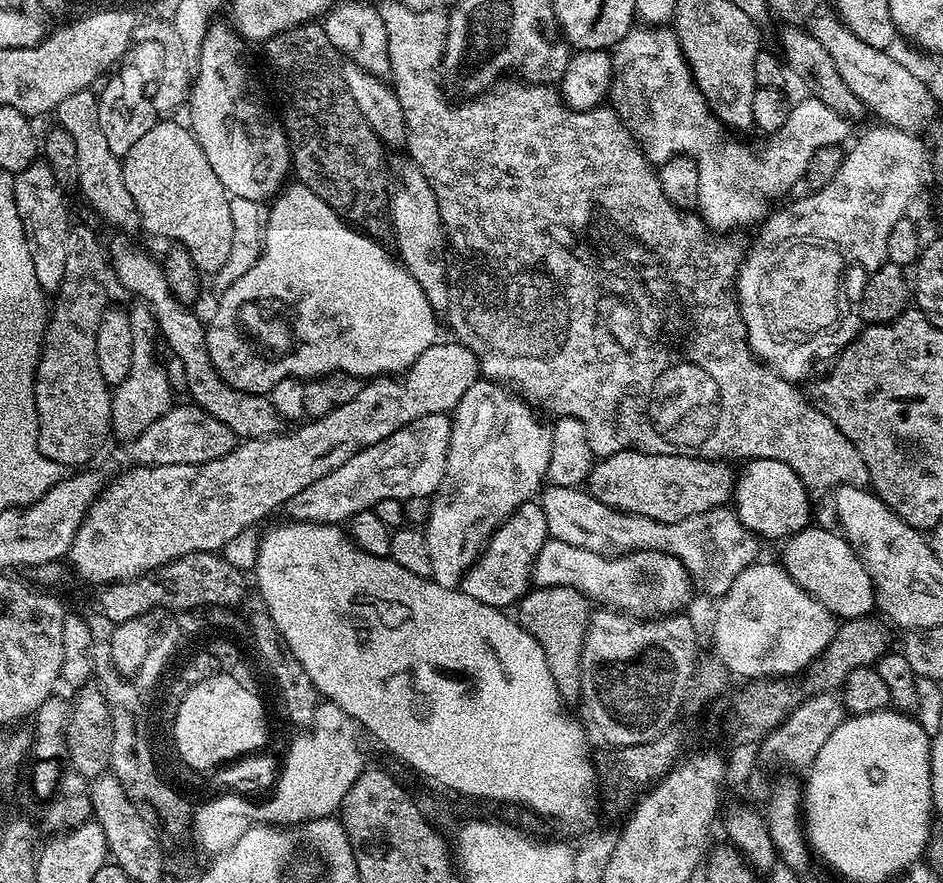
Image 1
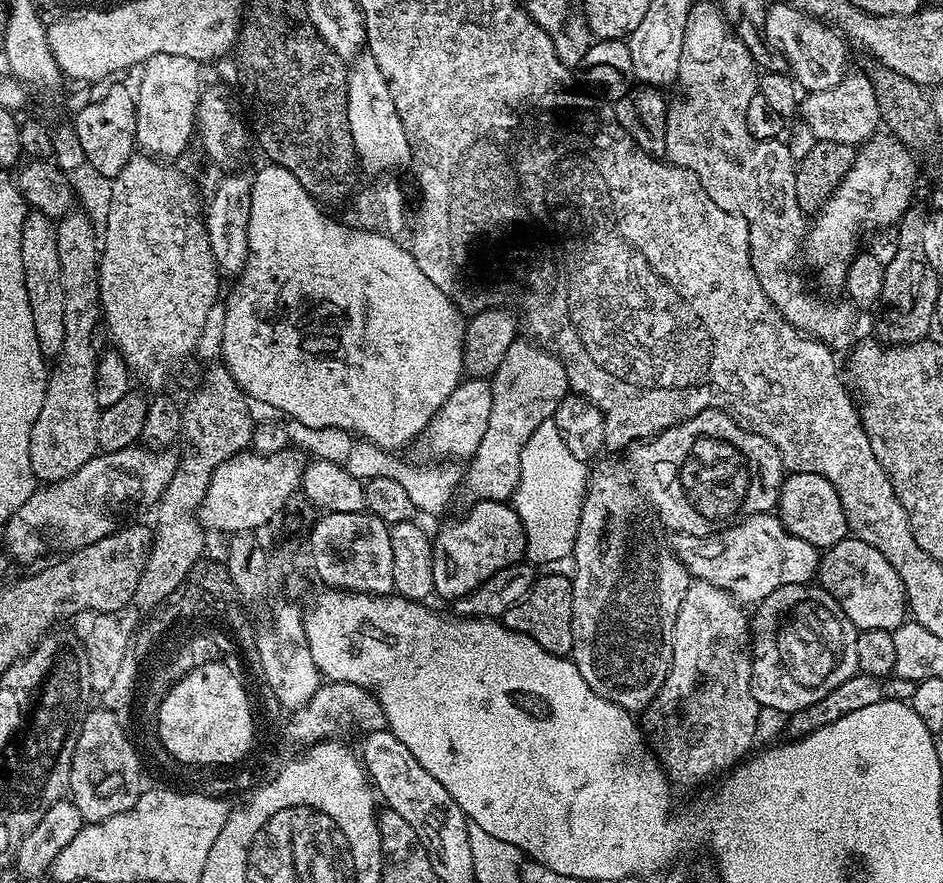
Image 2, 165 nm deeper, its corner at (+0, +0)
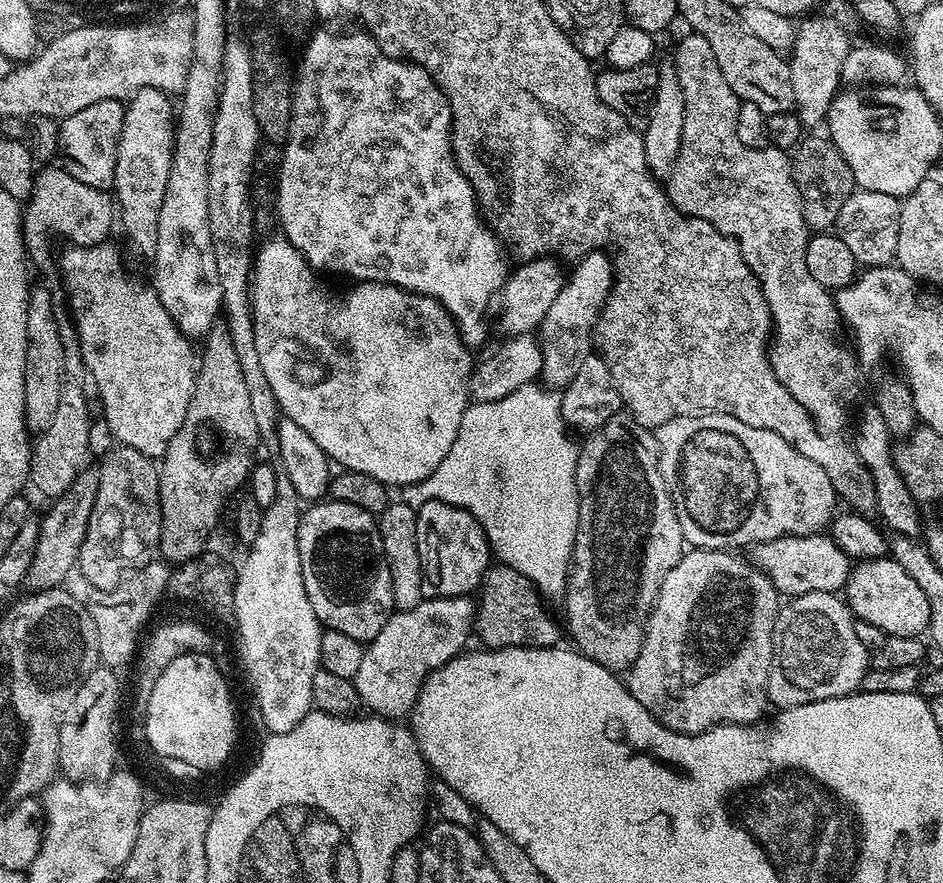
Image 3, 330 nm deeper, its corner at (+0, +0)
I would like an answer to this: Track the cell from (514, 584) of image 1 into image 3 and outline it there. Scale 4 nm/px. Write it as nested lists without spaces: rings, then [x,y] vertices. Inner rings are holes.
[[[430,500],[416,509],[416,525],[418,534],[423,538],[422,559],[427,587],[437,597],[471,597],[483,584],[484,575],[490,567],[488,539],[480,523],[466,510],[441,500]]]

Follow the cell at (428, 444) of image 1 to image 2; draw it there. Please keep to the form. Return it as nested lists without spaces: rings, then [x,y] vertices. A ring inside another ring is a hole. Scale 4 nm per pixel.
[[[471,377],[461,381],[430,420],[426,430],[413,441],[415,459],[420,462],[436,462],[443,459],[444,454],[451,454],[449,457],[454,460],[471,459],[481,445],[482,436],[489,425],[492,402],[492,385],[487,379]]]

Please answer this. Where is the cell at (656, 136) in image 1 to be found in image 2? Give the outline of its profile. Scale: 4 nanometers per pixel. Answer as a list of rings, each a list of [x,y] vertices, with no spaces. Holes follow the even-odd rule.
[[[845,74],[842,82],[838,82],[838,86],[830,86],[830,90],[809,92],[801,99],[799,119],[814,130],[817,140],[859,146],[877,135],[882,121],[878,98],[874,98],[874,86],[870,84],[870,78],[863,74],[852,75]]]

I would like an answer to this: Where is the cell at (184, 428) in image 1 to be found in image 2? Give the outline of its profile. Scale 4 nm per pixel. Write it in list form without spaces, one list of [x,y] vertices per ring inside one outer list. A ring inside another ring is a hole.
[[[133,446],[117,453],[103,453],[93,456],[86,466],[82,466],[74,474],[70,474],[64,480],[49,483],[47,486],[37,487],[22,506],[9,518],[8,523],[3,525],[4,544],[7,555],[13,561],[20,564],[32,564],[35,560],[43,561],[48,547],[64,548],[65,553],[74,552],[82,546],[90,546],[102,538],[112,535],[117,531],[116,511],[123,506],[127,500],[136,500],[139,496],[145,496],[152,502],[159,501],[170,480],[176,472],[178,456],[172,450],[153,450],[147,446]]]

